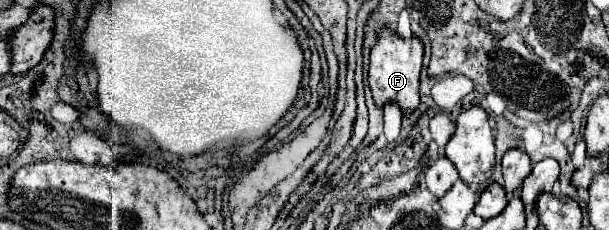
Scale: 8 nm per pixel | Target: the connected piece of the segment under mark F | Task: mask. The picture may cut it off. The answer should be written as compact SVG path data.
M379 28L377 42L371 48L369 72L367 72L373 100L381 106L385 102L397 102L403 112L413 112L419 106L421 60L423 60L423 42L417 36L411 36L405 40L389 28Z

